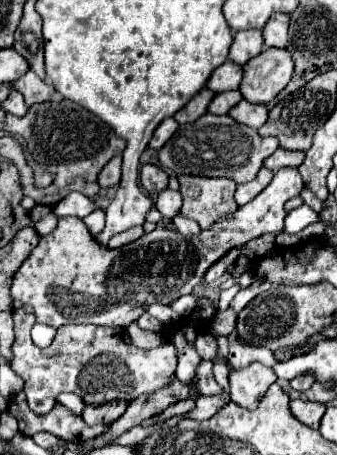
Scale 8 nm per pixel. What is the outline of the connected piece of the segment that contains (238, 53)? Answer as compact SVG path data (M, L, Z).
M248 29L248 31L238 31L234 35L234 43L230 47L230 55L228 57L234 57L232 61L238 63L238 65L244 65L246 59L242 57L256 57L264 51L264 37L262 37L262 31L260 29Z

